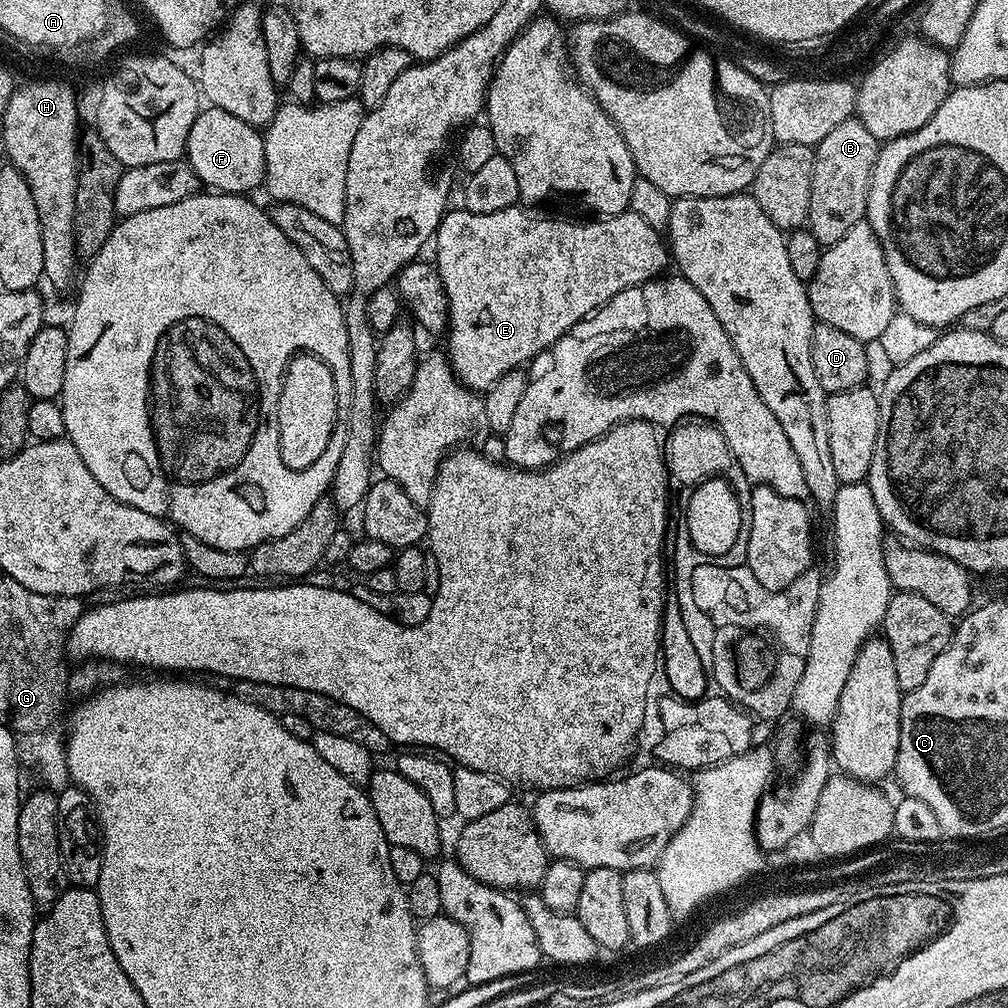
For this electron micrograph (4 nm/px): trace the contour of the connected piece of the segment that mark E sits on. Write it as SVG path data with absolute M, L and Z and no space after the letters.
M523 207L507 208L506 210L494 210L494 214L474 214L463 210L445 211L444 217L440 219L440 225L436 228L434 245L436 244L436 257L434 263L438 274L442 278L442 286L446 288L448 299L448 349L446 355L452 362L452 368L461 384L483 394L487 392L502 374L513 372L515 368L524 368L540 352L545 352L554 342L561 340L578 322L588 319L597 308L611 302L622 290L633 288L639 284L647 284L649 280L657 279L665 271L664 268L670 264L670 252L666 247L666 240L661 233L646 222L638 214L631 210L618 214L617 216L605 216L603 218L588 218L585 224L575 224L572 220L547 220L544 216L531 216Z

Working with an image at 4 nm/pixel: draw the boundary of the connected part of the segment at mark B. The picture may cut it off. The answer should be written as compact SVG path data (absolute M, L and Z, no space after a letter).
M853 118L834 126L820 144L815 145L814 178L810 186L810 210L807 229L818 238L822 246L838 242L850 230L861 223L868 214L868 191L872 171L878 162L881 141L866 130L859 118Z

